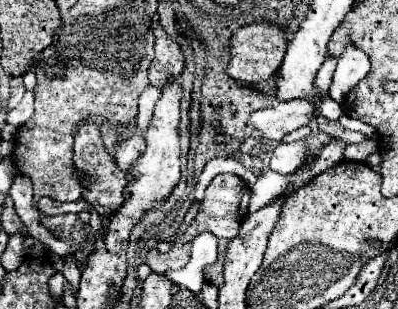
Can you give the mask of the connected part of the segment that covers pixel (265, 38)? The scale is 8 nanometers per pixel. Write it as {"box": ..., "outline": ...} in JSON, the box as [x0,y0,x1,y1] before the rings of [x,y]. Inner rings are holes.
{"box":[225,21,287,85],"outline":[[[269,21],[245,25],[245,27],[237,29],[237,33],[231,37],[231,59],[227,63],[225,73],[229,73],[229,77],[241,85],[265,83],[279,69],[283,55],[285,55],[285,49],[287,49],[287,39],[283,35],[281,27],[271,25]]]}

